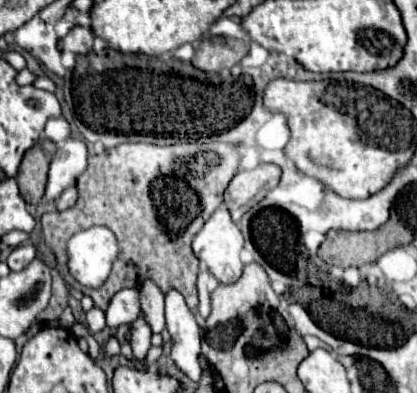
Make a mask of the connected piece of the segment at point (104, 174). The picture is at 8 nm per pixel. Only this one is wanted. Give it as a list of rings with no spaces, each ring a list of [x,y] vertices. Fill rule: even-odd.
[[[124,143],[88,159],[88,169],[78,177],[78,201],[62,213],[46,213],[42,217],[42,233],[50,251],[58,259],[64,281],[92,297],[94,307],[106,311],[114,293],[124,287],[138,289],[146,279],[154,281],[162,293],[170,287],[180,291],[186,305],[194,311],[198,305],[196,277],[198,259],[192,253],[192,239],[206,219],[222,205],[222,195],[236,175],[240,161],[238,151],[226,151],[226,143],[200,143],[200,177],[196,167],[198,143],[180,143],[170,147],[148,143]],[[156,181],[156,205],[152,199],[152,183]],[[104,225],[114,231],[120,243],[120,255],[114,263],[110,279],[100,289],[82,287],[66,267],[66,241],[88,227]]]

